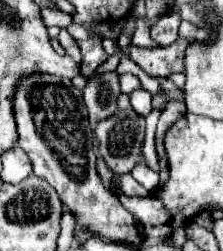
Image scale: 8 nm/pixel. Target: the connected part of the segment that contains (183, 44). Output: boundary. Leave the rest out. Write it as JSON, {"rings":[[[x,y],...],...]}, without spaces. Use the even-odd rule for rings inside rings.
{"rings":[[[177,38],[173,44],[157,50],[141,50],[131,46],[131,60],[135,60],[149,76],[171,76],[173,72],[183,72],[183,58],[187,46],[191,46],[193,38]]]}

